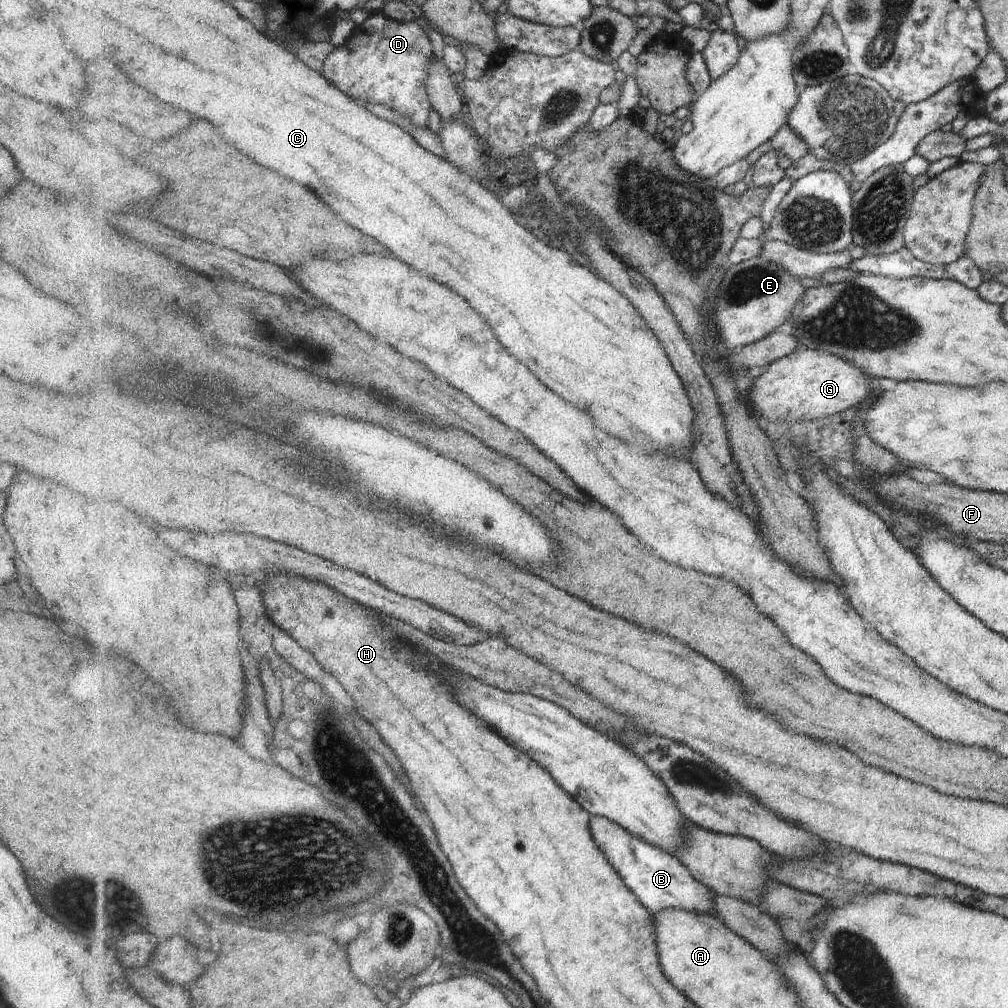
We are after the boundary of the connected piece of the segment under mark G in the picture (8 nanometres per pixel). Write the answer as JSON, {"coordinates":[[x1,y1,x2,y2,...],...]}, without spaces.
{"coordinates":[[798,348,796,352,785,356,776,362,773,362,759,378,755,379,750,390,747,390,746,396,750,405,757,414,762,414,769,420,820,420,828,418,835,414,850,410,853,406,859,407,868,403,875,393,875,387,872,384,871,377,861,368,853,366,853,362,839,358,831,352,825,350,813,350,813,348]]}

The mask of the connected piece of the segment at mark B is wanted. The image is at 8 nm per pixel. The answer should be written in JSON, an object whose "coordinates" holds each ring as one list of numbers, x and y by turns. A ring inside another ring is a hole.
{"coordinates":[[591,815,589,826,595,844,603,850,603,854,617,870,617,874,625,880,631,892,653,915,665,908,683,908,697,914,713,913,715,910,713,891,697,878,693,878,689,868,681,864,681,860,675,855,657,848,655,844,645,842,643,838,631,834,629,830,606,817]]}

